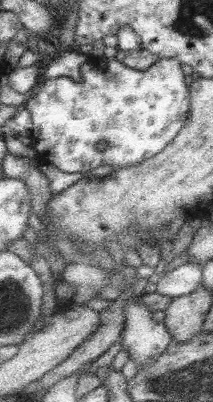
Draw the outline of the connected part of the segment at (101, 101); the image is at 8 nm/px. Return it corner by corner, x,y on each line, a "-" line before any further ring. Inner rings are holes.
96,53
81,65
79,80
57,77
42,81
39,91
33,97
28,97
22,106
30,112
33,123
33,129
30,130
31,146
37,151
40,164
53,163
65,173
85,174
101,165
119,169
151,159
177,137
191,111
189,79
183,74
182,64
175,58
158,58
149,69
140,71
123,65
116,58
107,59
101,53
-
99,141
107,143
103,151
97,147

